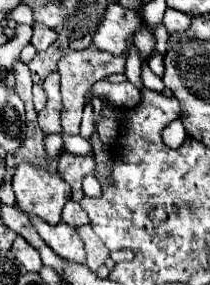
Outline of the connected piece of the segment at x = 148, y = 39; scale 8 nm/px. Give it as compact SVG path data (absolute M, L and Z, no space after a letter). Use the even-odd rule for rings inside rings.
M143 21L141 33L137 33L137 37L135 37L135 45L137 45L139 53L143 53L143 61L147 61L155 51L155 35L151 33L151 29L147 27L145 21Z

